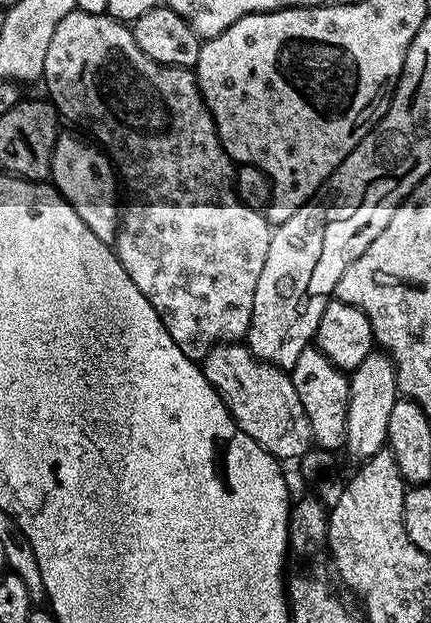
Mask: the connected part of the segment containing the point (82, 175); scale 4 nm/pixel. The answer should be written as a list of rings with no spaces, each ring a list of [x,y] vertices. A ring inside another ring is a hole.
[[[59,133],[52,152],[50,178],[54,189],[72,204],[80,220],[96,232],[101,242],[110,244],[120,234],[120,206],[117,206],[118,198],[120,202],[120,182],[109,157],[93,141],[83,138]]]

